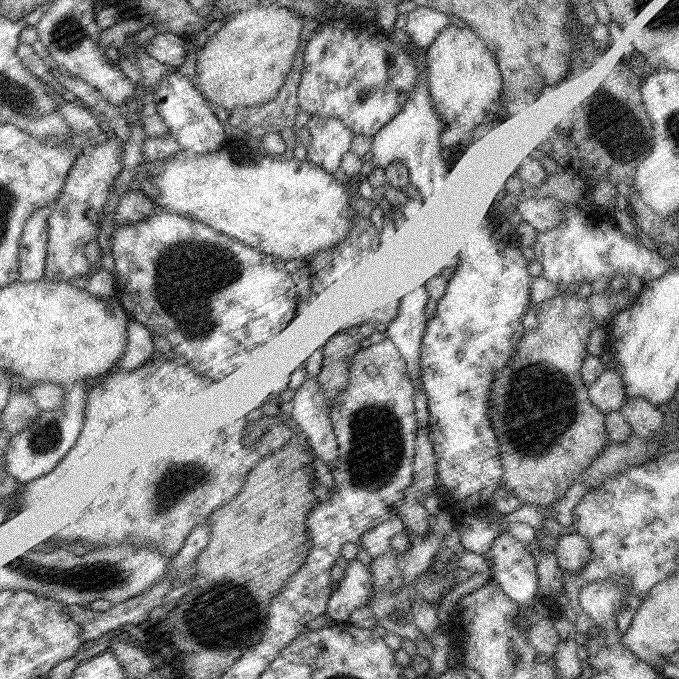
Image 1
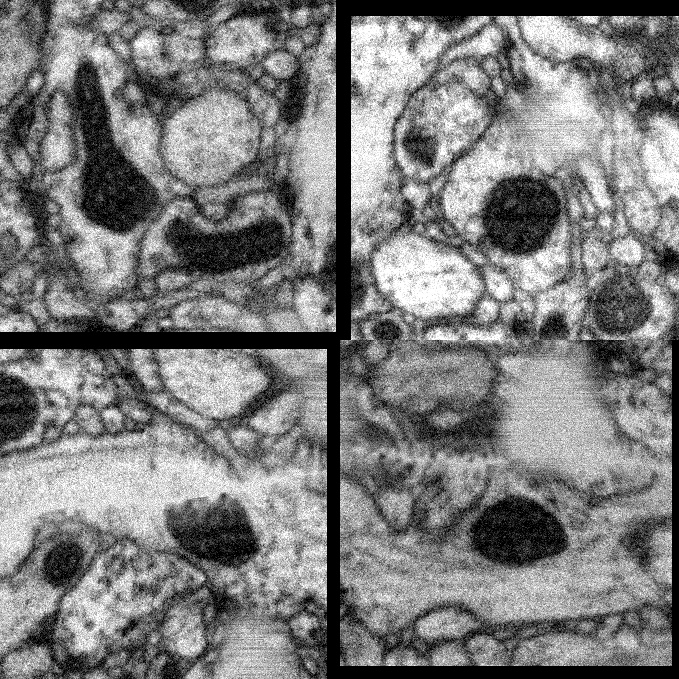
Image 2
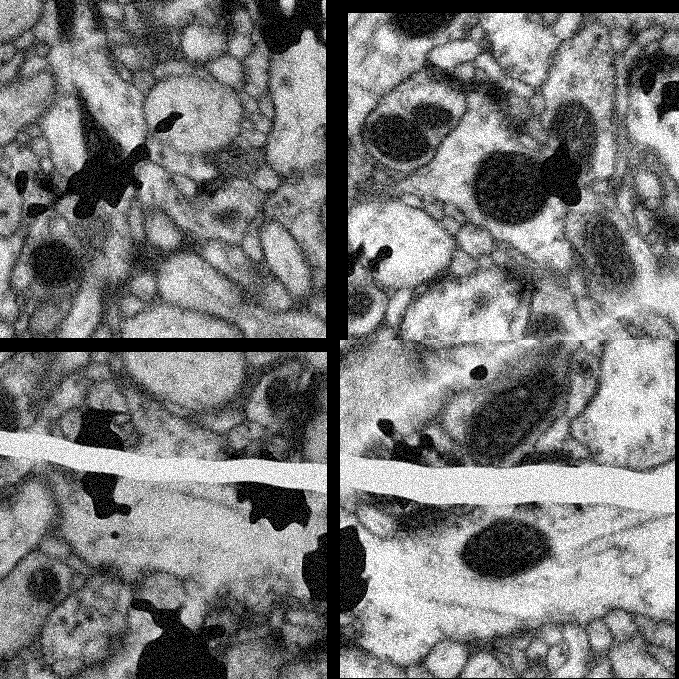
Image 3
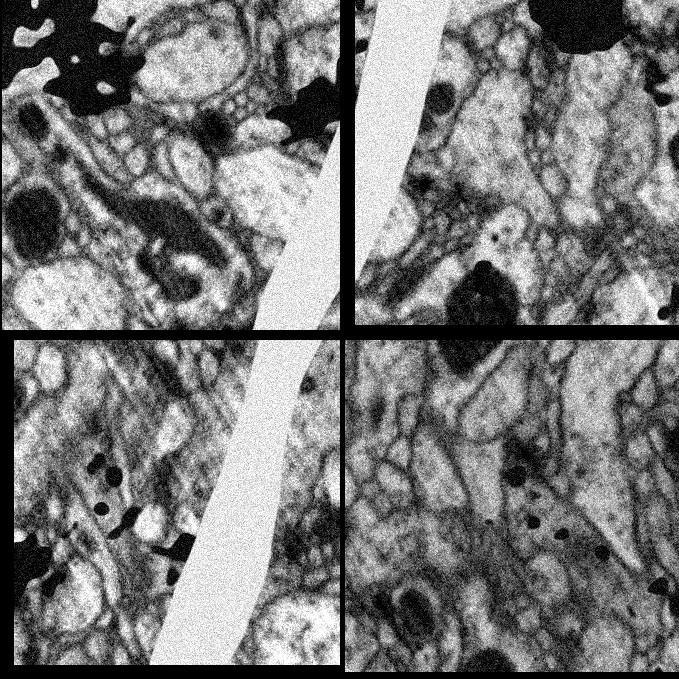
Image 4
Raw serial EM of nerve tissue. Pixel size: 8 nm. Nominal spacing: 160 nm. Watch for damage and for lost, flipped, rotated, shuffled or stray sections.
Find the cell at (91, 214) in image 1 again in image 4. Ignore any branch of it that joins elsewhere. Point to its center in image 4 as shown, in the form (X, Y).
(31, 225)

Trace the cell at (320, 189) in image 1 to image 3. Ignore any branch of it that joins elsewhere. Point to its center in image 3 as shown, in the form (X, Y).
(402, 246)

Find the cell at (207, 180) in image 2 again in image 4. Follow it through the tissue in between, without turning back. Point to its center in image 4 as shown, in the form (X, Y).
(210, 56)

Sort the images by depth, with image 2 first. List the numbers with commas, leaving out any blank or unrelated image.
2, 3, 4, 1

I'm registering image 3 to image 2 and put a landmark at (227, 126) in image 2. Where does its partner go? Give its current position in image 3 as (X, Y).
(200, 116)

